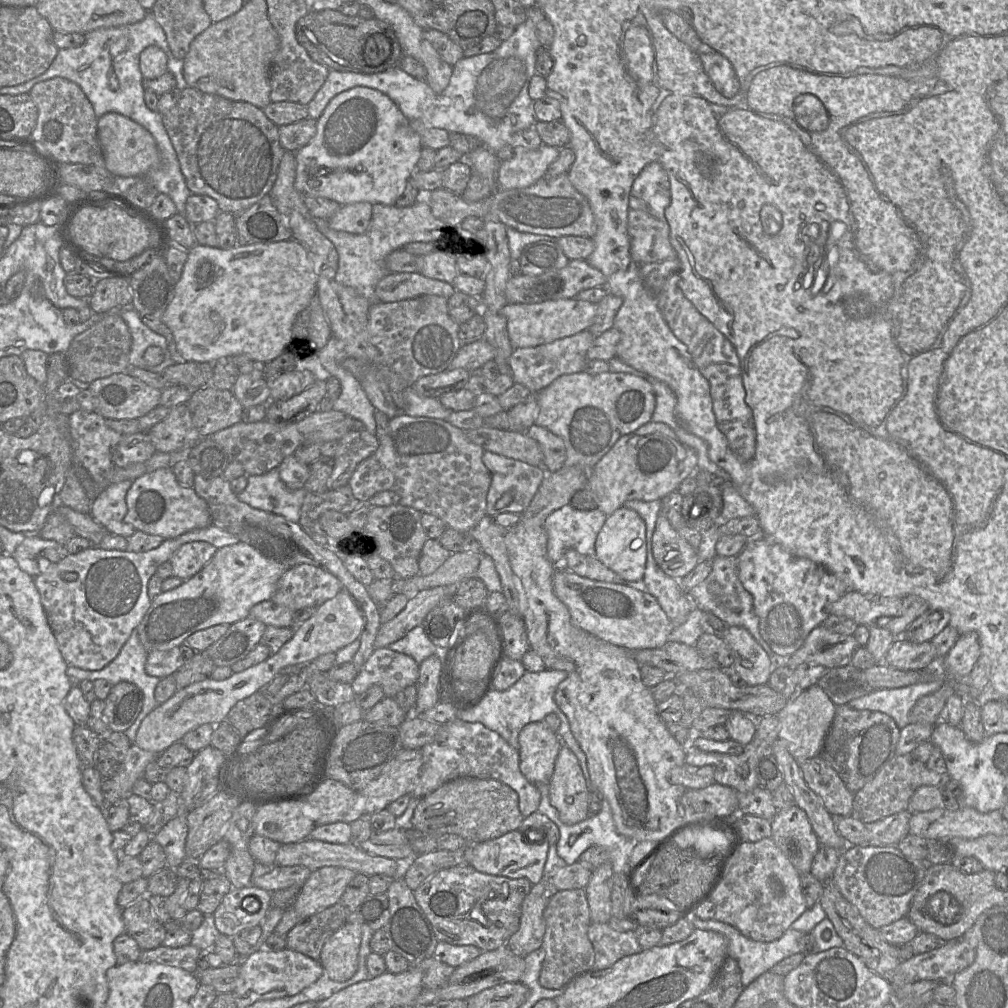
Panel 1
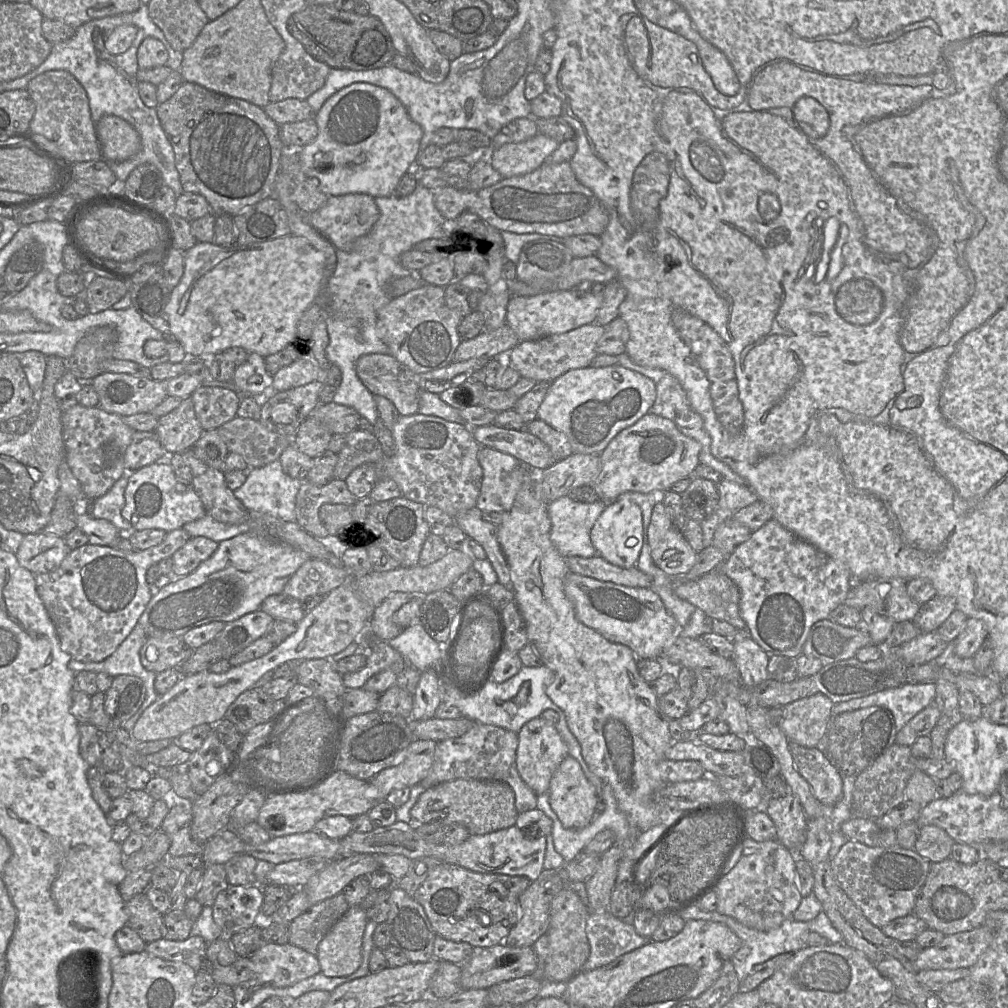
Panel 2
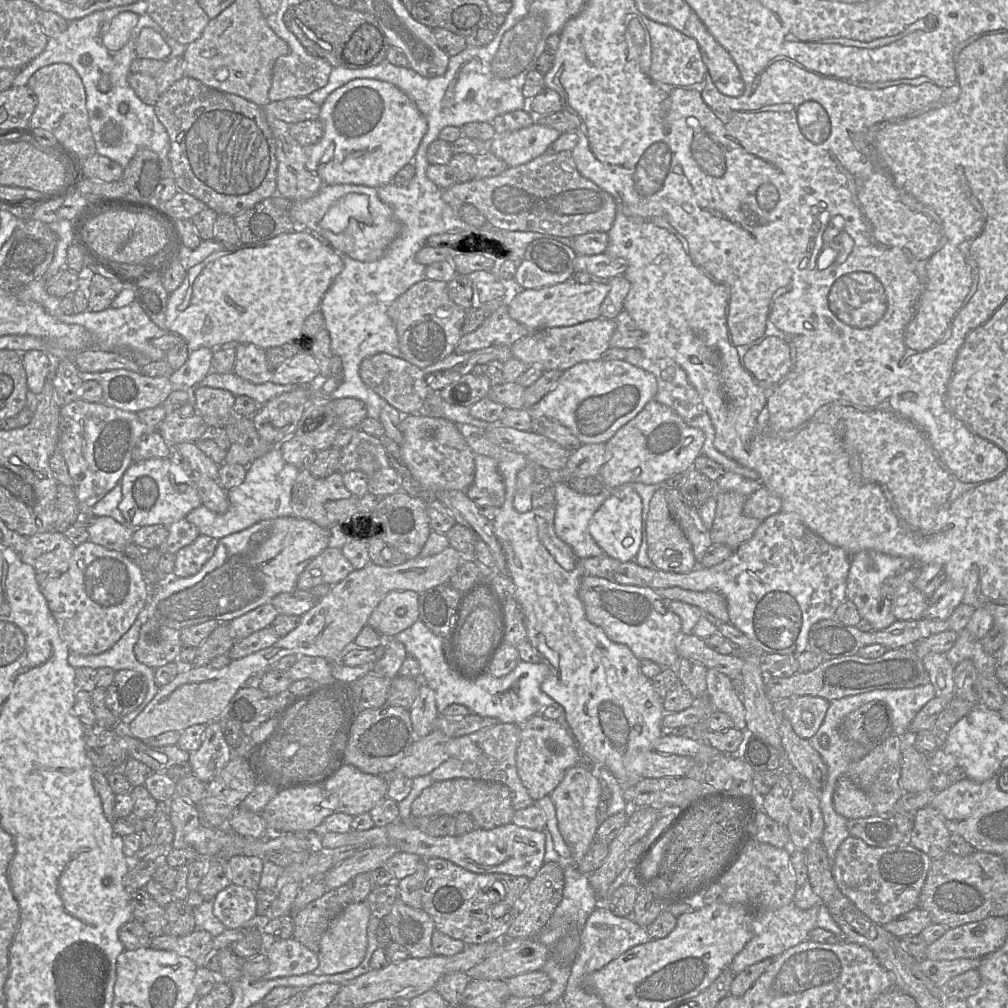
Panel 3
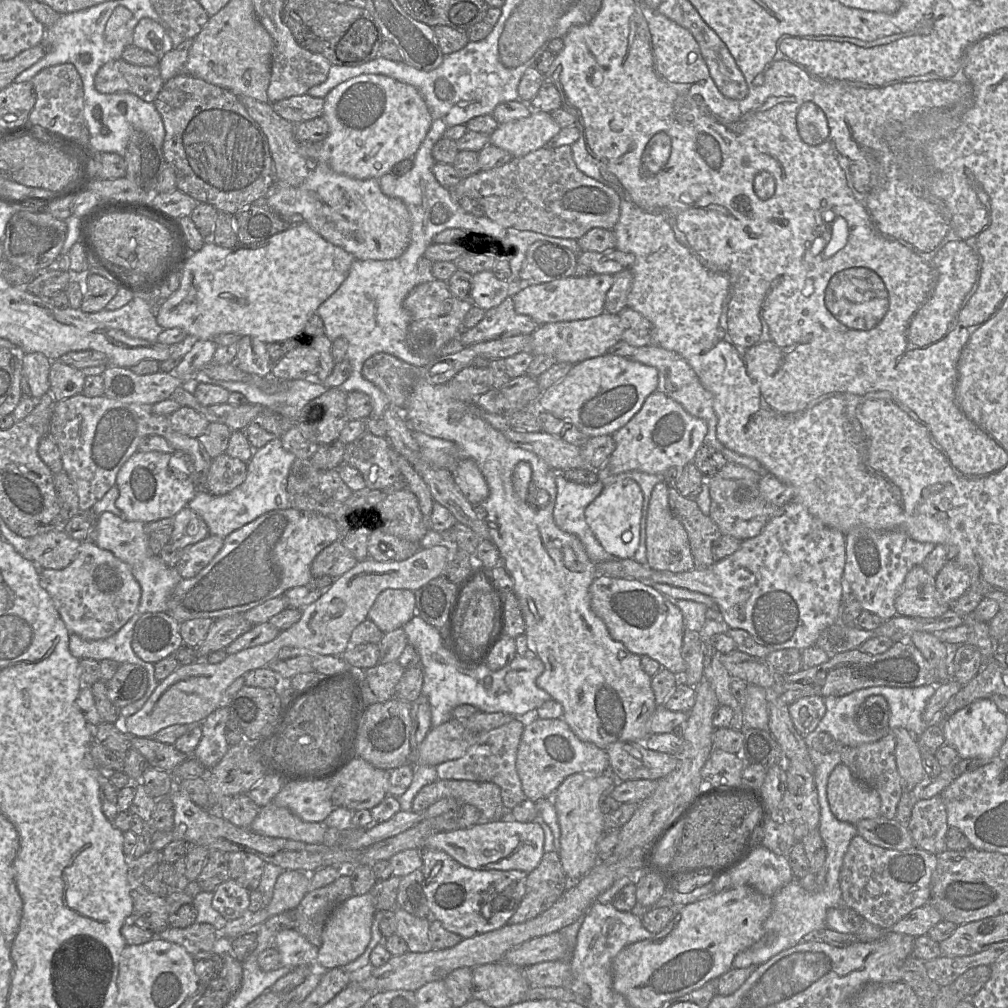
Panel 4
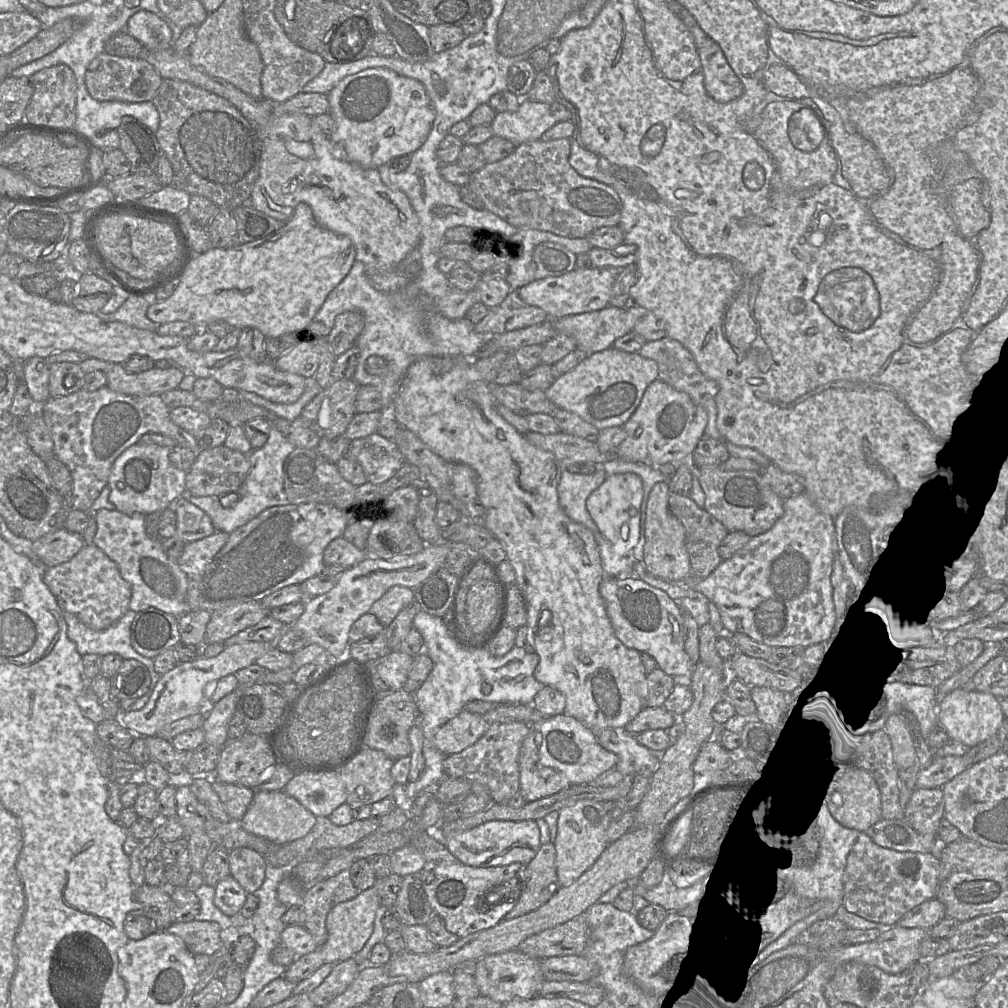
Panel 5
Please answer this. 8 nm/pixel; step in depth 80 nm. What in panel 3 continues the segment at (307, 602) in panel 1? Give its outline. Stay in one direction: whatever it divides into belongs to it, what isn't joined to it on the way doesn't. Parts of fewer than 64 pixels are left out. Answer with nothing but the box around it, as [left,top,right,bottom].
[297,547,354,590]

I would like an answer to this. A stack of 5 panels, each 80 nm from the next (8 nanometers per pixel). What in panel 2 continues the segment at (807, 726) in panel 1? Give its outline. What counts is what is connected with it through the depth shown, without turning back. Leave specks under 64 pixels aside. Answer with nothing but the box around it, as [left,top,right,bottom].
[781,693,834,748]

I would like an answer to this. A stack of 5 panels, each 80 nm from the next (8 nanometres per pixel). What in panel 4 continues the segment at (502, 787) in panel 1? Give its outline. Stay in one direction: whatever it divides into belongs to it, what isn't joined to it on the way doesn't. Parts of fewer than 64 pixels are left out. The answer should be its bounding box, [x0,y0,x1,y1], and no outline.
[412,779,510,821]

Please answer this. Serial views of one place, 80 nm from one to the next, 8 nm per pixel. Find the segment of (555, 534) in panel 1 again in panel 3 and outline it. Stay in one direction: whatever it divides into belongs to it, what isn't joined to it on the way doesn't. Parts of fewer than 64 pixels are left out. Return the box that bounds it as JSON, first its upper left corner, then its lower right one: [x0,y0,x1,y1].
[554,483,613,559]

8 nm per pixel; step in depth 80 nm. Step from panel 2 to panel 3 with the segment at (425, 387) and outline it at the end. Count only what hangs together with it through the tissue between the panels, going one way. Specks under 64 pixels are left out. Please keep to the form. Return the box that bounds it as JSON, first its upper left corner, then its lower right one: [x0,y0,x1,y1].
[422,345,511,392]

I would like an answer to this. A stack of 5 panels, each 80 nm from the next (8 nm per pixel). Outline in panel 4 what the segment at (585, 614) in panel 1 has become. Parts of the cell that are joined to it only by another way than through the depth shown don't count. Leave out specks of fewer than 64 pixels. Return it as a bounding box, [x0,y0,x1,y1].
[589,574,686,677]

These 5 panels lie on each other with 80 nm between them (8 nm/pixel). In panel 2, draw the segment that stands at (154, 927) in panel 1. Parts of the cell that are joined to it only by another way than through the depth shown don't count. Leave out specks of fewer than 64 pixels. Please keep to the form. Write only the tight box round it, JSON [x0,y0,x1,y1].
[126,893,163,944]

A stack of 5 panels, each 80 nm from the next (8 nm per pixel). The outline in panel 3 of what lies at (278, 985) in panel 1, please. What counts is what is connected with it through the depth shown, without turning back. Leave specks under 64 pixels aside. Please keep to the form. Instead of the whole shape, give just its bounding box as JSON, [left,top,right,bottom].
[262,938,319,980]

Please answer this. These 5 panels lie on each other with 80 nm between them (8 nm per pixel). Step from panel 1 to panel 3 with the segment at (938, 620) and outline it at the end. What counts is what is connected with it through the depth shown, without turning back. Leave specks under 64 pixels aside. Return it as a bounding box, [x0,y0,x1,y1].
[923,579,964,620]

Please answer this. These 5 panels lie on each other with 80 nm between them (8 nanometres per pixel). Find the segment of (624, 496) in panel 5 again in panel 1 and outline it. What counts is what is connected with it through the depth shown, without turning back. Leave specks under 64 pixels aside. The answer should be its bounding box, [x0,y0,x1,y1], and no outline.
[595,506,647,585]

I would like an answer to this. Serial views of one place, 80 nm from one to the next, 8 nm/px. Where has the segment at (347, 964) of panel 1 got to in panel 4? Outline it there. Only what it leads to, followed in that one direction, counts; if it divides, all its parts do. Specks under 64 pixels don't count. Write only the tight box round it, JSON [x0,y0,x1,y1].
[315,892,377,970]

